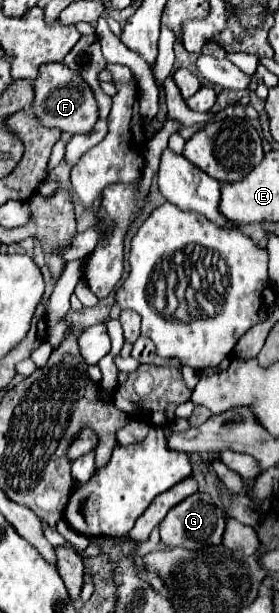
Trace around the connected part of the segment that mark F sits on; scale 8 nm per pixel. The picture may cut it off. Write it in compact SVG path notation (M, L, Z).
M48 62L40 66L40 72L34 80L32 108L34 108L34 116L42 126L58 128L70 134L90 132L98 122L98 108L96 108L96 100L90 86L80 78L80 74L76 74L62 62Z

